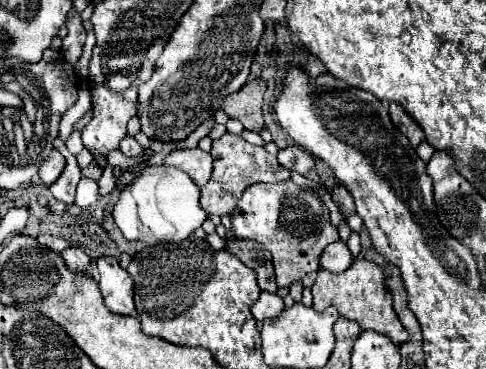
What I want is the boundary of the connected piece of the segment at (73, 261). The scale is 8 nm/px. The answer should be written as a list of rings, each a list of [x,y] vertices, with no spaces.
[[[69,247],[67,251],[61,253],[61,257],[65,259],[65,263],[67,263],[69,269],[73,269],[73,271],[87,271],[87,273],[89,273],[89,263],[91,263],[91,259],[89,259],[89,255],[87,255],[83,249],[79,249],[79,247]]]

